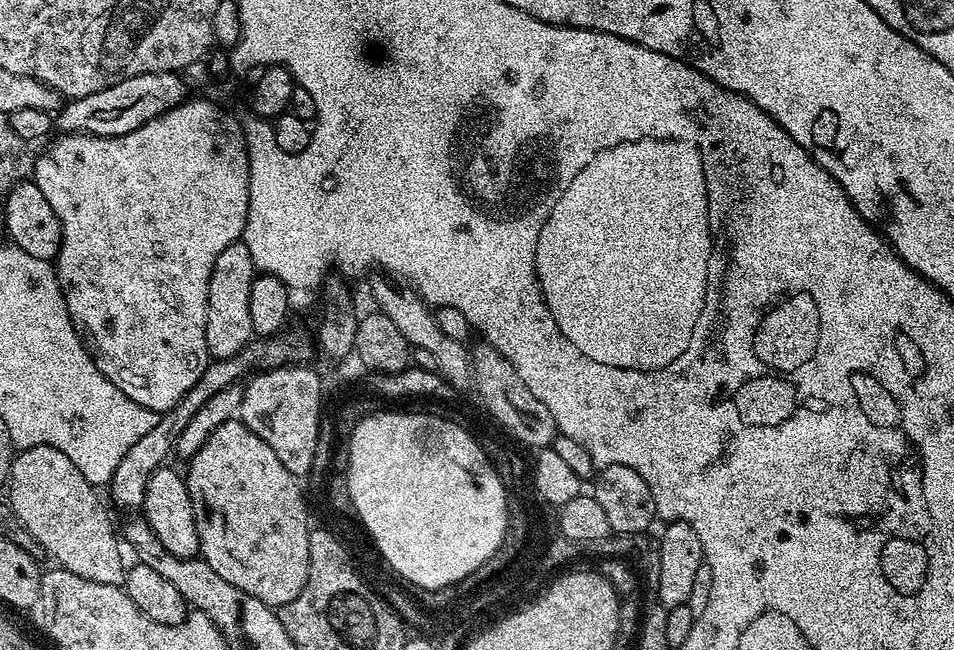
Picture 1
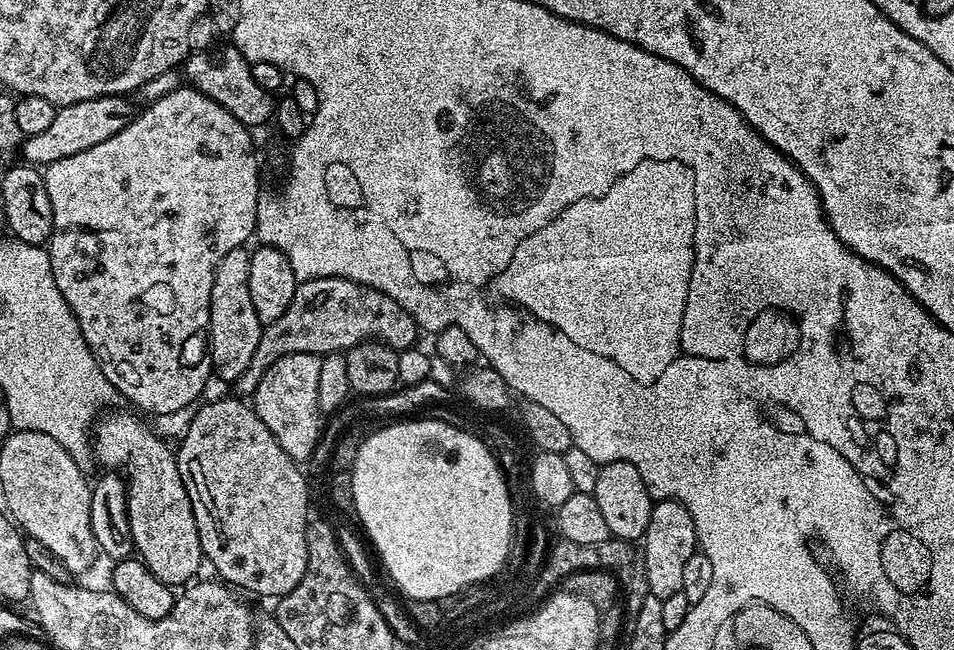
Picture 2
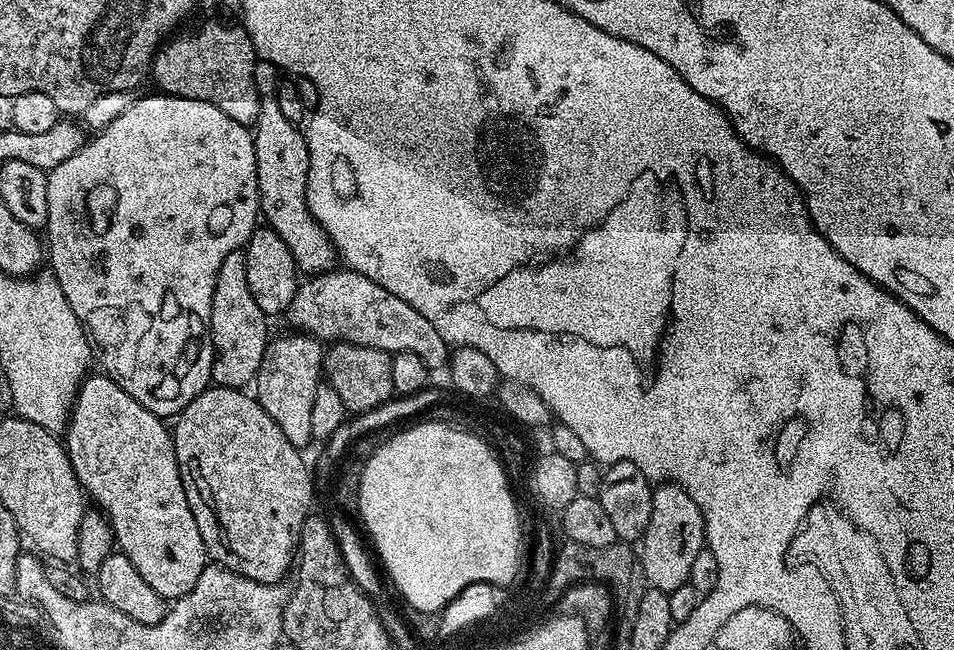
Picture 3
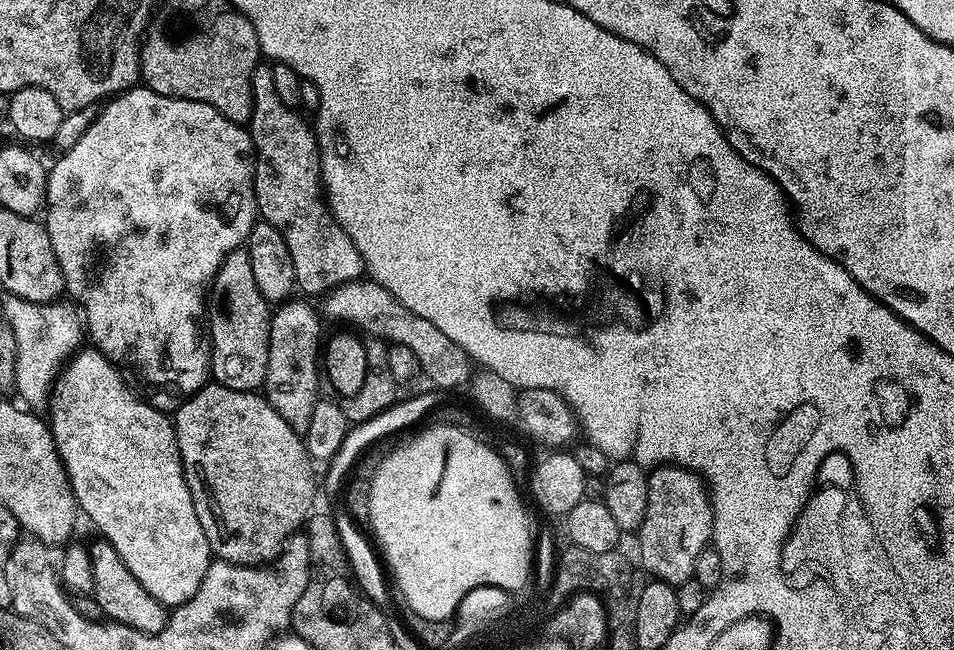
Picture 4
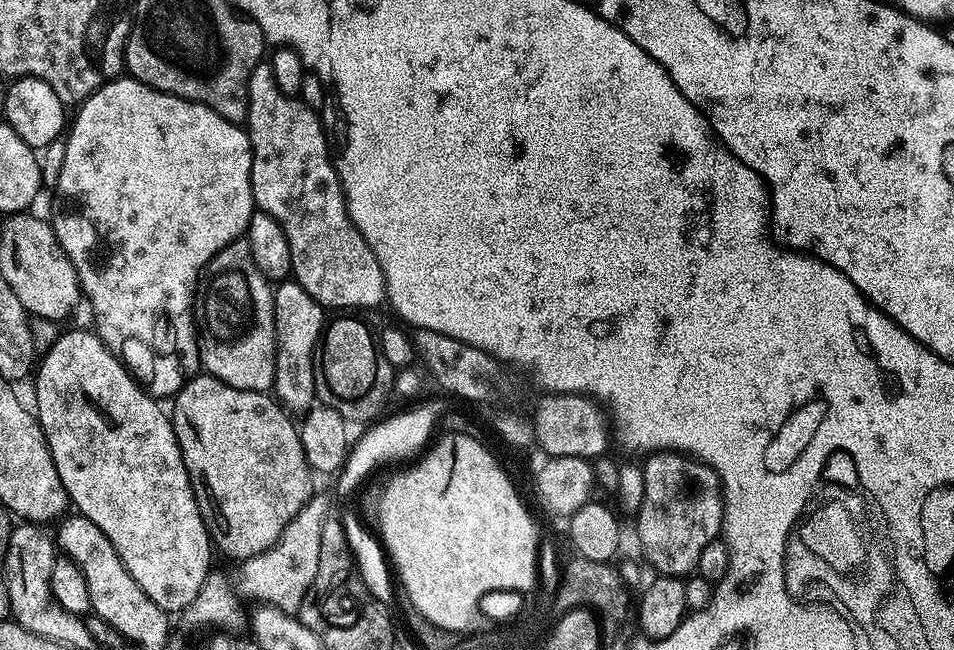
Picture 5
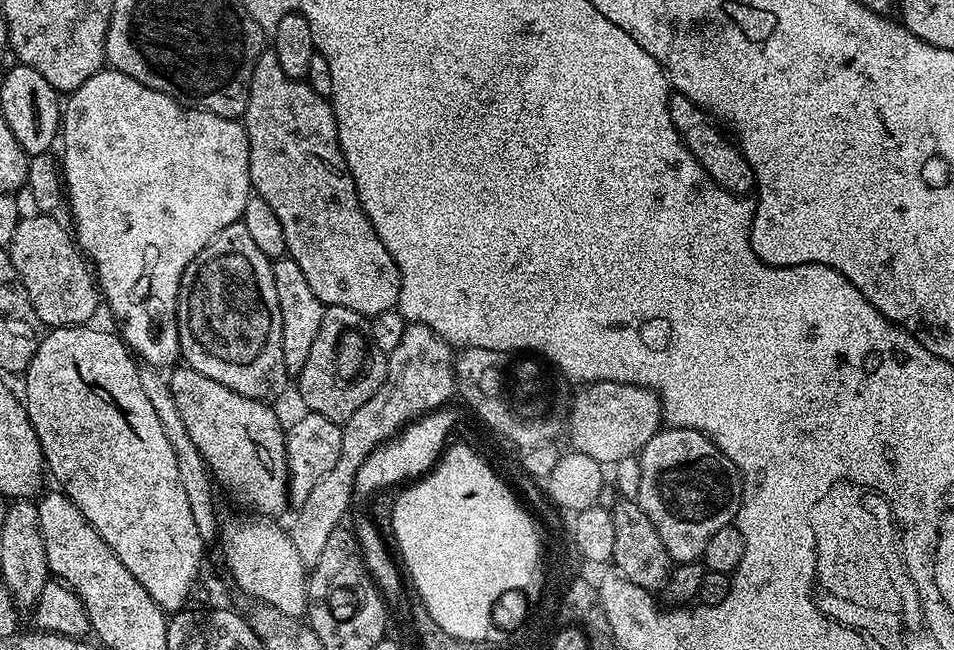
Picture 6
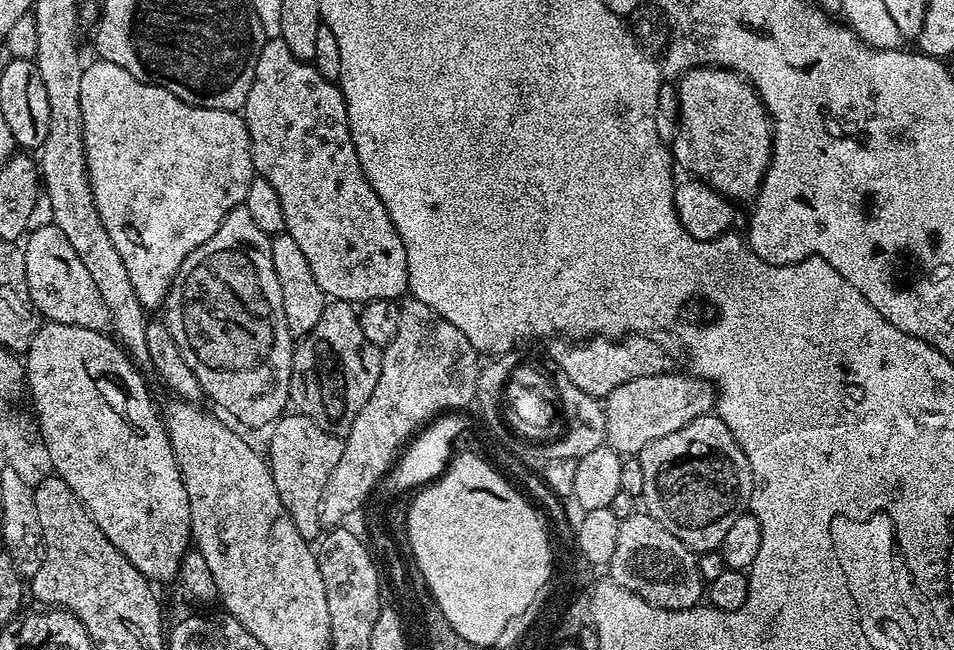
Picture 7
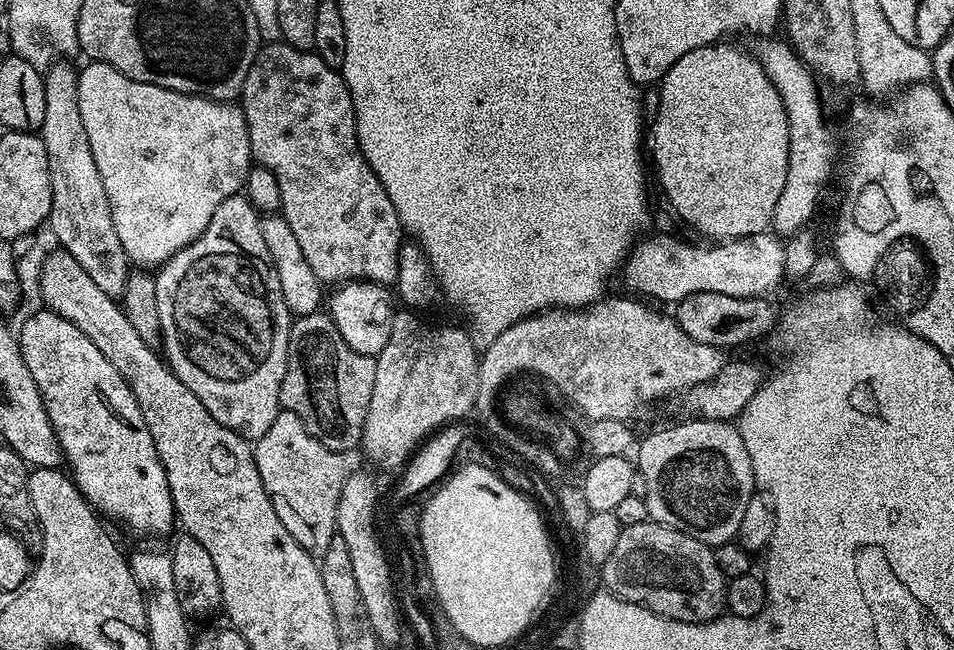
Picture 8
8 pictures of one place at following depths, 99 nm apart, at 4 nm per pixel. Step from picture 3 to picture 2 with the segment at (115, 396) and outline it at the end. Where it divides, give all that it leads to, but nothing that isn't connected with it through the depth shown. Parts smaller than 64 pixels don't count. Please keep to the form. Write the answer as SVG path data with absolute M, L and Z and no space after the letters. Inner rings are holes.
M110 416L106 420L99 421L100 426L94 430L94 454L102 460L113 460L120 464L123 460L128 460L128 464L140 475L140 480L144 483L144 512L148 515L148 529L140 532L134 540L134 552L144 565L161 580L163 584L169 586L184 586L193 579L192 575L200 568L200 560L205 559L204 551L198 538L198 526L194 518L192 503L188 497L188 491L184 485L184 475L180 473L180 466L177 457L140 421L132 416Z

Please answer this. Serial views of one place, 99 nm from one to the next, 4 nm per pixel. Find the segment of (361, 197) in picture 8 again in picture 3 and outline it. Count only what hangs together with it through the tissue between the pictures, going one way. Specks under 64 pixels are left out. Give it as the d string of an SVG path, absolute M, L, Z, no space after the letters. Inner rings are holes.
M257 59L254 66L254 82L260 92L260 113L254 125L254 150L256 151L256 177L258 178L258 190L260 191L260 211L267 227L272 228L290 246L290 254L294 254L294 262L297 269L304 274L319 274L329 271L332 263L337 263L336 249L332 246L332 240L324 233L319 223L310 214L306 202L306 182L308 181L308 144L304 141L304 132L297 125L283 117L282 109L278 107L274 89L277 87L277 65L268 60Z

